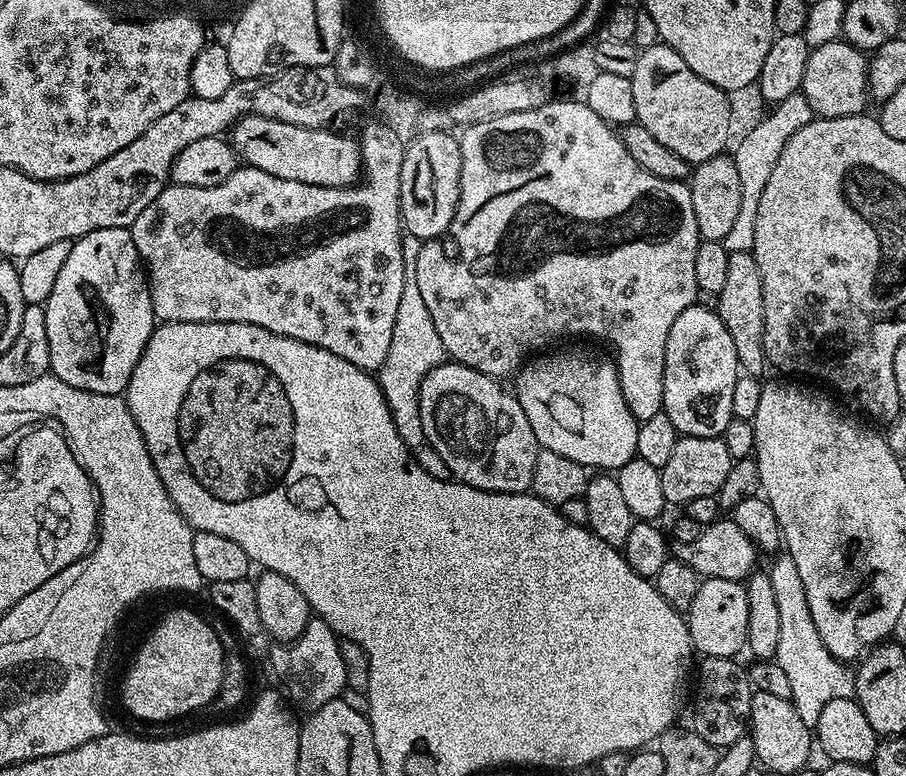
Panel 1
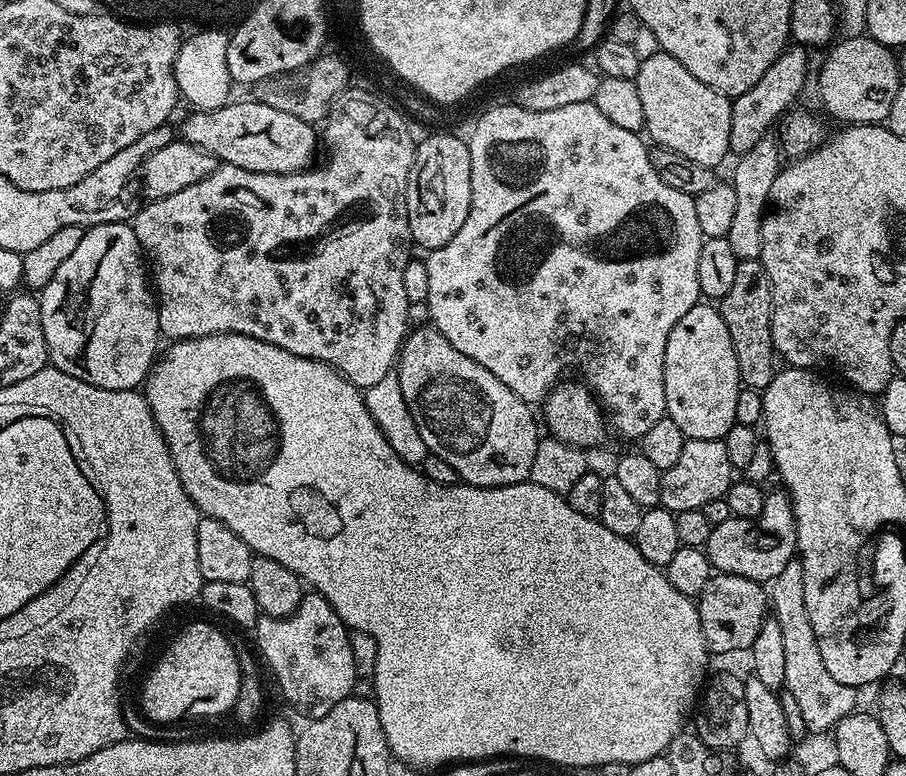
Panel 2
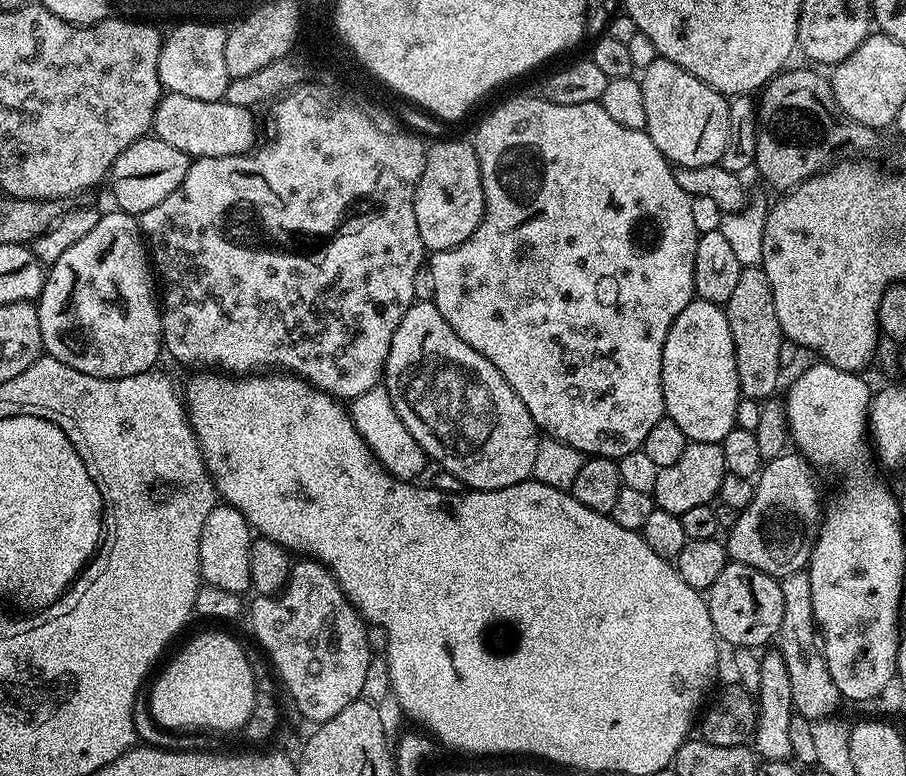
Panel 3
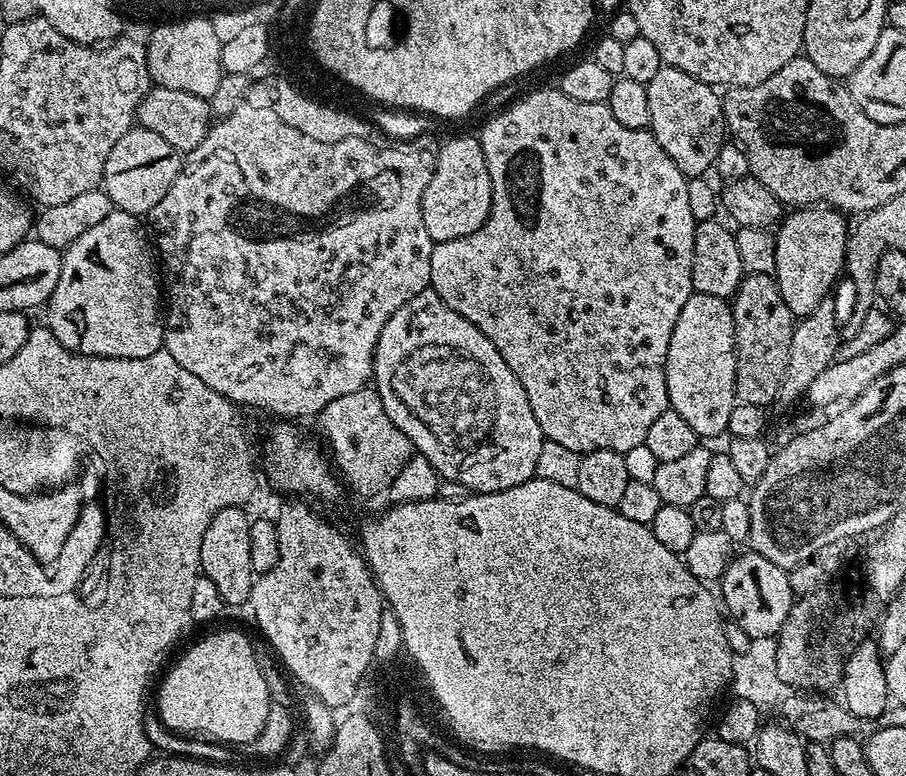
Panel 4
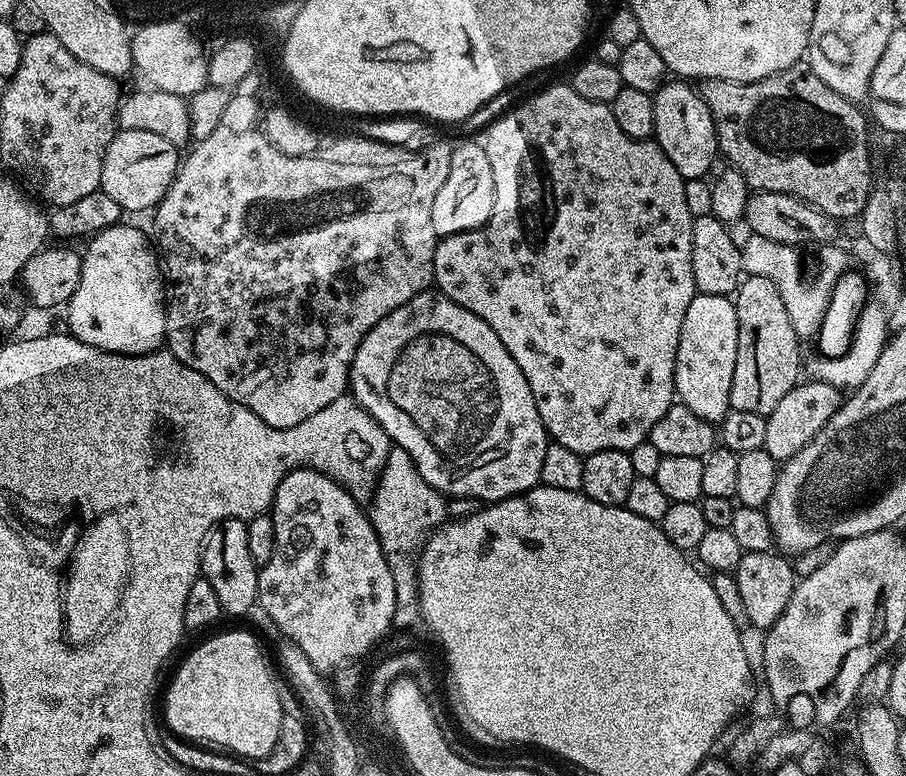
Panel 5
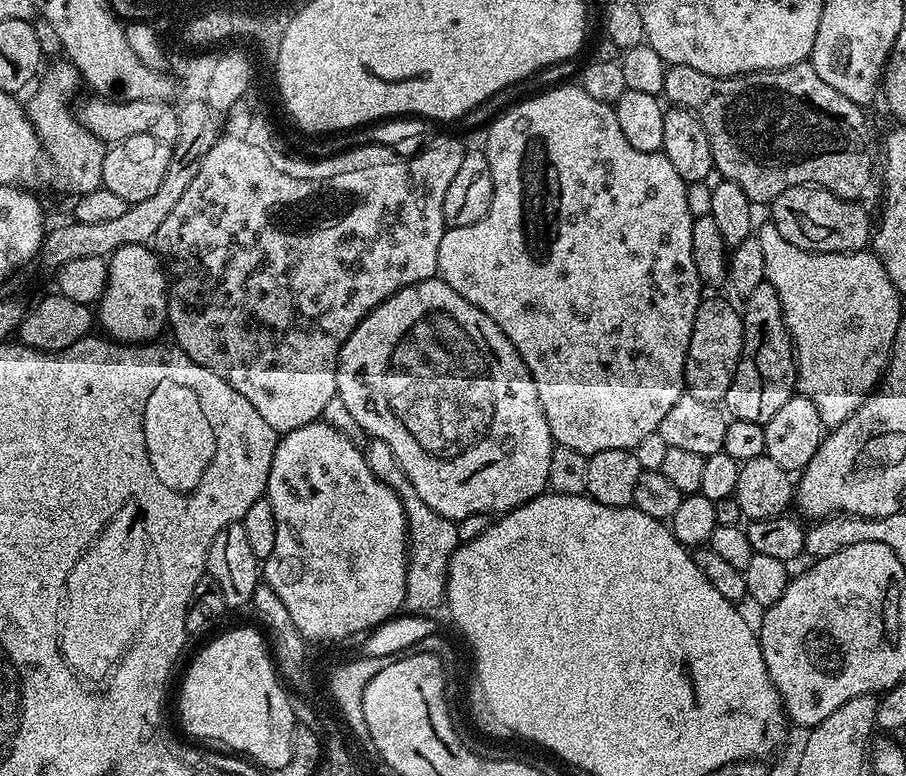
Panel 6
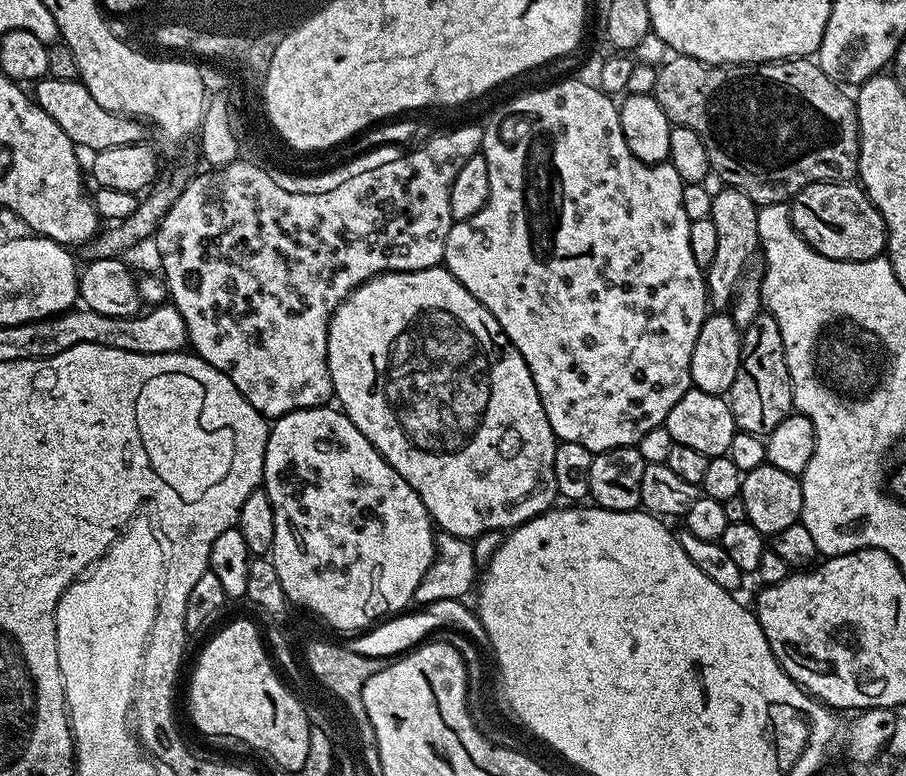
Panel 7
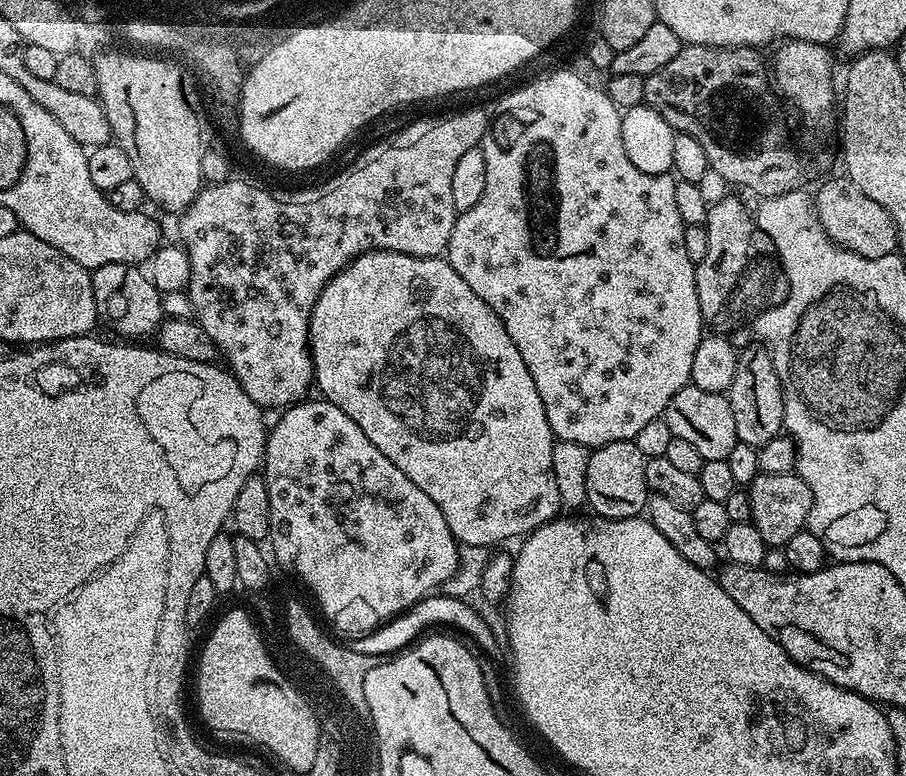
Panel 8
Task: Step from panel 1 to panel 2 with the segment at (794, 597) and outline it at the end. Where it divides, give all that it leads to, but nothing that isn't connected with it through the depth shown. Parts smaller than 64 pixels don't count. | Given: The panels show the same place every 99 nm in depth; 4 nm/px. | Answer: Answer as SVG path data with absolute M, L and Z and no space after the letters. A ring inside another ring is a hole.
M799 558L786 562L778 578L770 582L770 612L778 626L782 626L783 652L786 654L784 688L794 694L809 732L831 733L839 720L857 711L858 692L837 682L822 662L822 650L818 650L814 626L810 626L810 614L806 614L806 578Z

